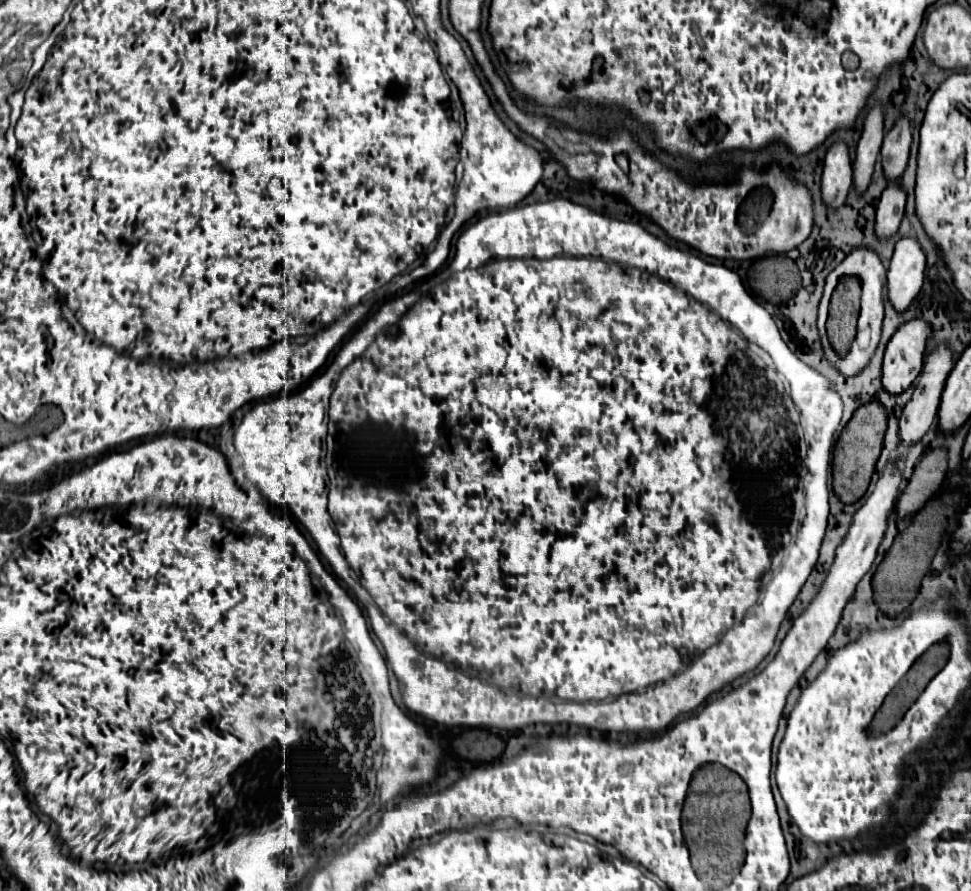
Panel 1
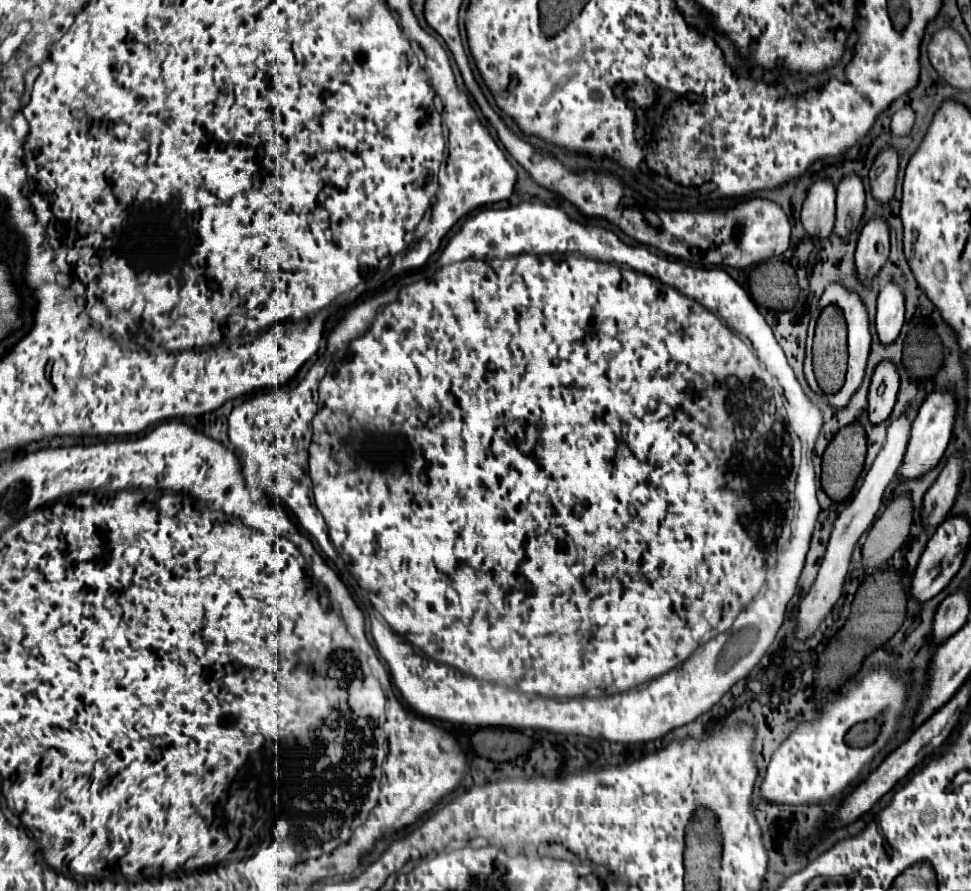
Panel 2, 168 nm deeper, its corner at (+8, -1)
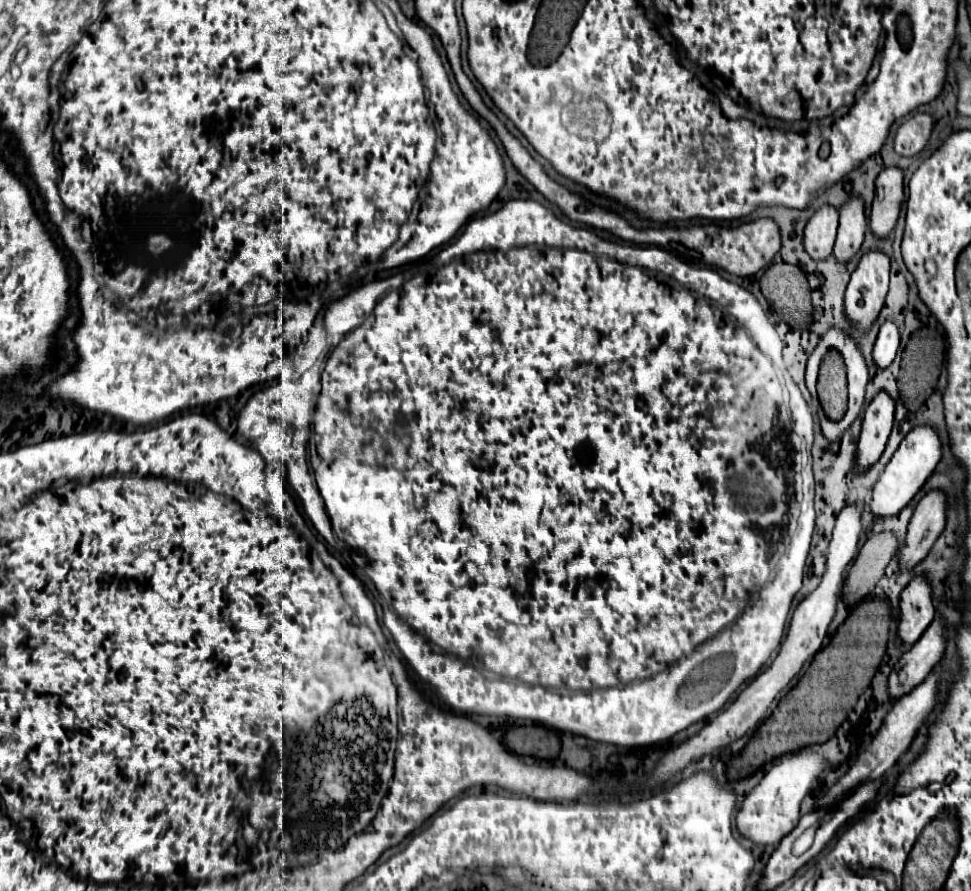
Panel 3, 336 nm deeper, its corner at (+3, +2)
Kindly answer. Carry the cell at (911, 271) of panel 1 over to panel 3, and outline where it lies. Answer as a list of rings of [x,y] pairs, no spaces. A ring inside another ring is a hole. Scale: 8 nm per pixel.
[[[888,318],[880,326],[880,332],[878,332],[878,338],[876,338],[876,344],[874,344],[874,352],[872,352],[874,362],[880,368],[890,366],[896,352],[898,352],[898,346],[900,346],[900,328],[898,328],[896,320]]]

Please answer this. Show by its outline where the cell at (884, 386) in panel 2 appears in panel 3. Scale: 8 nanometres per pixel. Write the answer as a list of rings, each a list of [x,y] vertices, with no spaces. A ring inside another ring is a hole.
[[[880,390],[868,404],[862,420],[862,434],[858,442],[858,470],[870,468],[882,454],[886,440],[894,424],[896,402],[884,390]]]

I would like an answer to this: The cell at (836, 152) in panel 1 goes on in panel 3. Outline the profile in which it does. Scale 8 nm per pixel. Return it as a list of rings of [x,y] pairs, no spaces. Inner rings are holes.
[[[834,206],[818,208],[806,224],[804,248],[814,260],[824,260],[832,254],[838,228],[838,210]]]

